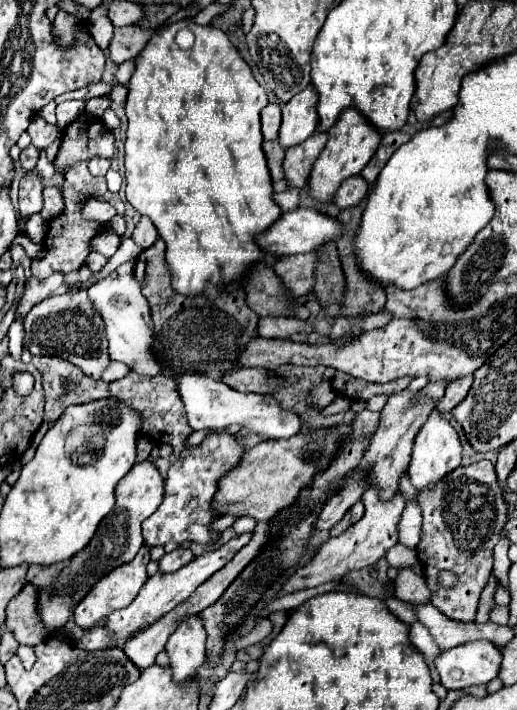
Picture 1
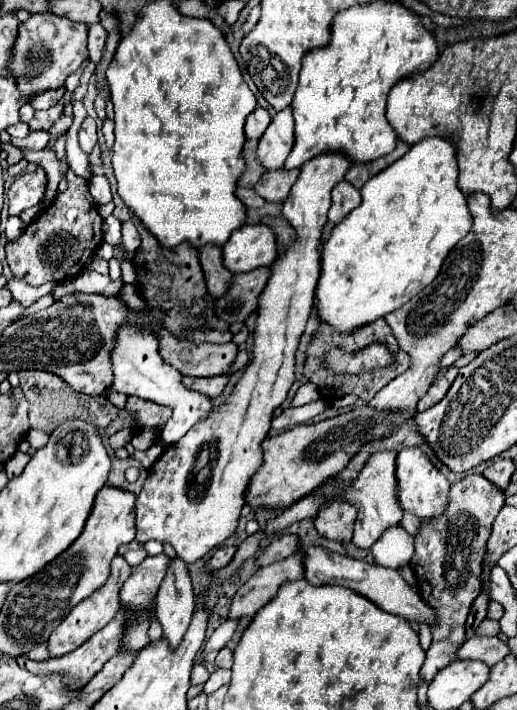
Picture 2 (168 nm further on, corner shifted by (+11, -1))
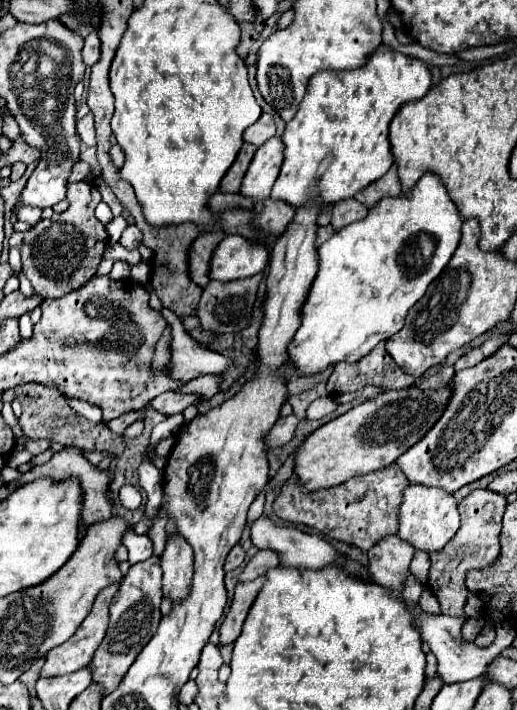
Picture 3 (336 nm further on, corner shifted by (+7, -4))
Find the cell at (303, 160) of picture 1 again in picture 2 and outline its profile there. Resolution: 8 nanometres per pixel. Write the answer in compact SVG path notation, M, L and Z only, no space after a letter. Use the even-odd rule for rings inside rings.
M299 169L267 171L261 175L261 179L257 181L257 185L253 189L257 191L259 197L263 197L269 203L283 203L289 197L289 191L291 191L297 175L299 175Z

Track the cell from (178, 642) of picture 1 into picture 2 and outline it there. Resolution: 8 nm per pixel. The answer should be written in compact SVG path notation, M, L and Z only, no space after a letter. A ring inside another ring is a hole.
M173 557L161 587L157 591L157 619L163 625L163 635L177 647L191 623L195 609L195 593L187 565Z

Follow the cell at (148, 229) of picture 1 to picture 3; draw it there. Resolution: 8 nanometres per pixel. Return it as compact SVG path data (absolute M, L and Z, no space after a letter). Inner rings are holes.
M135 224L125 228L125 232L123 232L123 236L121 236L119 244L121 244L121 246L125 246L127 250L137 250L137 248L139 248L139 244L141 244L141 232L137 230L137 226L135 226Z

